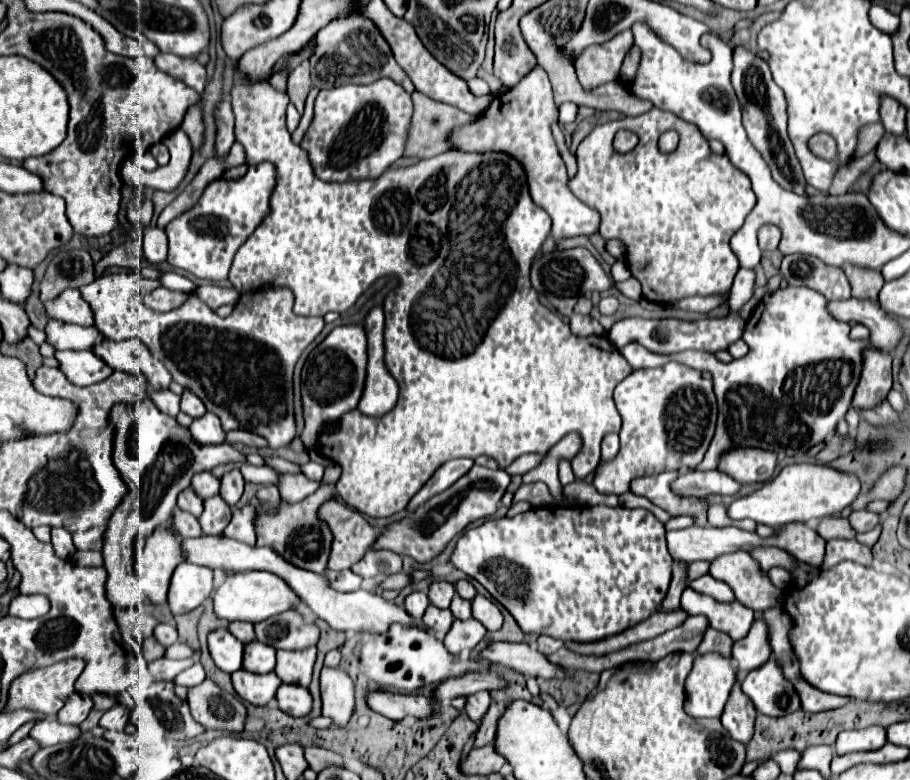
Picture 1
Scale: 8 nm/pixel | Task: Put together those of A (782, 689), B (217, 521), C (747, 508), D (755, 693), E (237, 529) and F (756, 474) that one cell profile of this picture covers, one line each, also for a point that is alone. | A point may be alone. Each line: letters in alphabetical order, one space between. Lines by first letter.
A D
B
C
E
F

